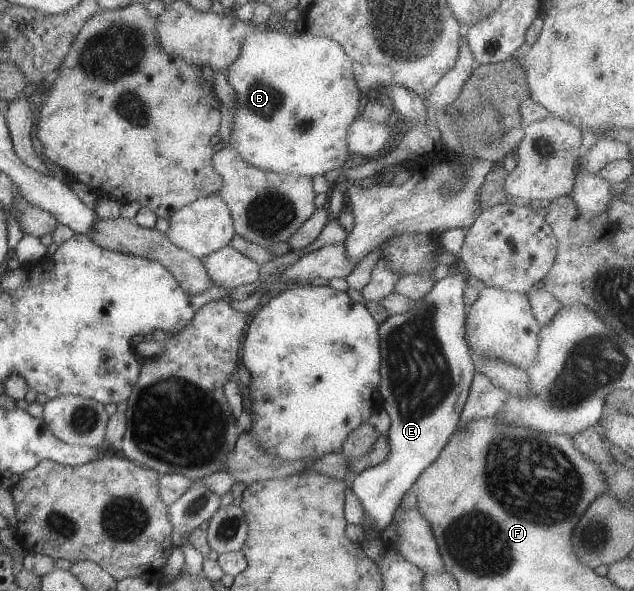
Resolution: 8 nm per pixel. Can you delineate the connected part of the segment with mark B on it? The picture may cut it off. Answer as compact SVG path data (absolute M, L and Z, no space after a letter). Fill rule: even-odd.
M278 22L258 26L254 28L251 34L248 34L244 38L237 58L226 68L225 76L232 91L235 93L235 104L231 109L228 109L231 115L231 124L233 124L228 144L240 154L240 157L245 162L264 171L283 173L293 177L308 176L312 178L313 176L317 176L317 174L322 175L327 170L341 167L346 161L348 157L346 141L347 127L359 116L359 110L361 109L364 98L359 90L357 90L350 58L335 41L329 40L327 37L311 36L303 30L295 31L292 27L282 25Z

